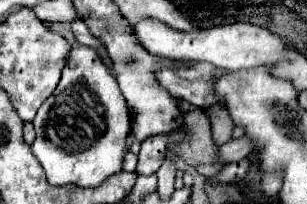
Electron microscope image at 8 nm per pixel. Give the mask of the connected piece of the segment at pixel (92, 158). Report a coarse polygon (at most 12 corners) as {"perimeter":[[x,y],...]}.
{"perimeter":[[74,42],[38,108],[50,184],[120,172],[128,108],[94,48]]}

